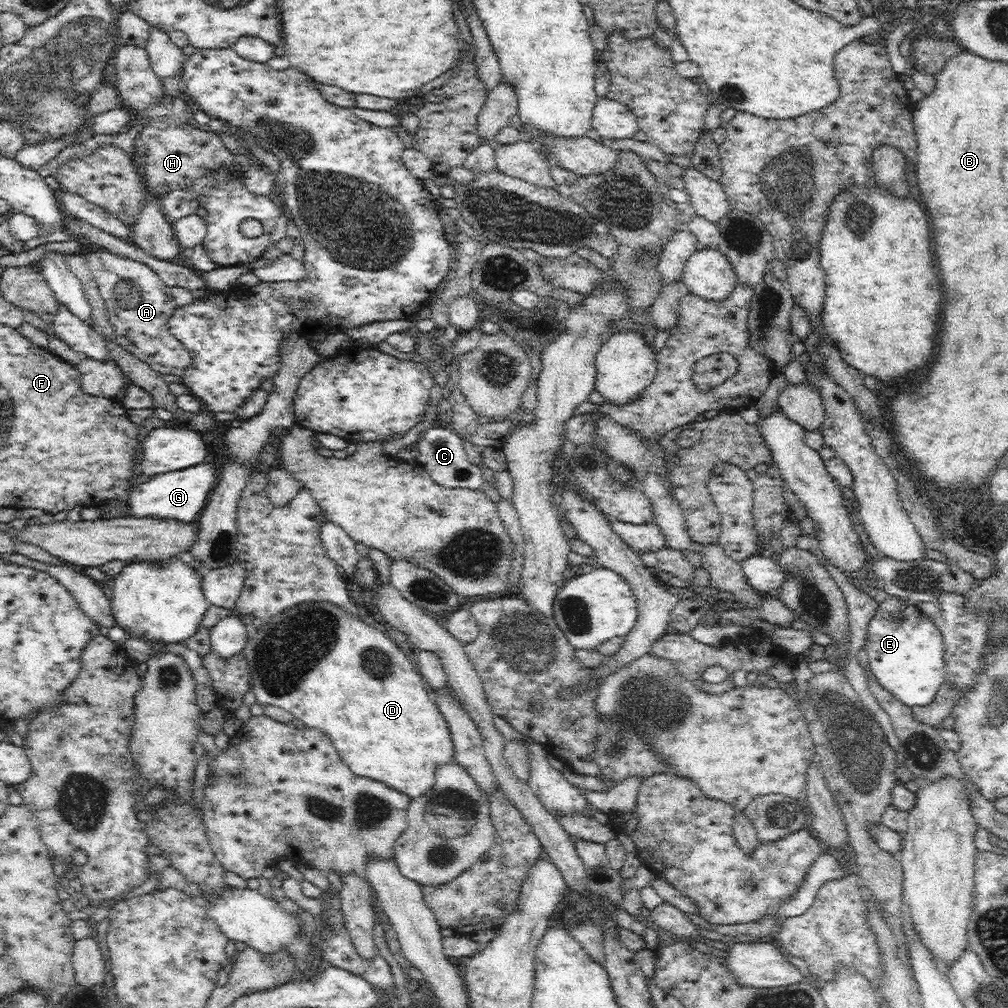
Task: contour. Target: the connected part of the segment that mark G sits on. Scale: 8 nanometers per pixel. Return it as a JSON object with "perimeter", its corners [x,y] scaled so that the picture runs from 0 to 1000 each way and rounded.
{"perimeter":[[[196,459],[181,466],[167,467],[147,474],[147,477],[129,484],[129,494],[123,503],[134,513],[159,513],[183,519],[193,518],[204,502],[208,486],[214,482],[216,466],[207,459]]]}

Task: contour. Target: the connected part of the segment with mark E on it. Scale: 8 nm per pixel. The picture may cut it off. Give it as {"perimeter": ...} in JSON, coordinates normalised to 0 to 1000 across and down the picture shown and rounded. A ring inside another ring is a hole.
{"perimeter":[[[881,592],[876,598],[871,597],[866,615],[862,618],[857,645],[860,647],[864,669],[873,677],[873,682],[889,690],[890,694],[905,701],[919,700],[928,694],[938,673],[936,631],[929,618],[917,610],[909,599],[900,595]]]}

